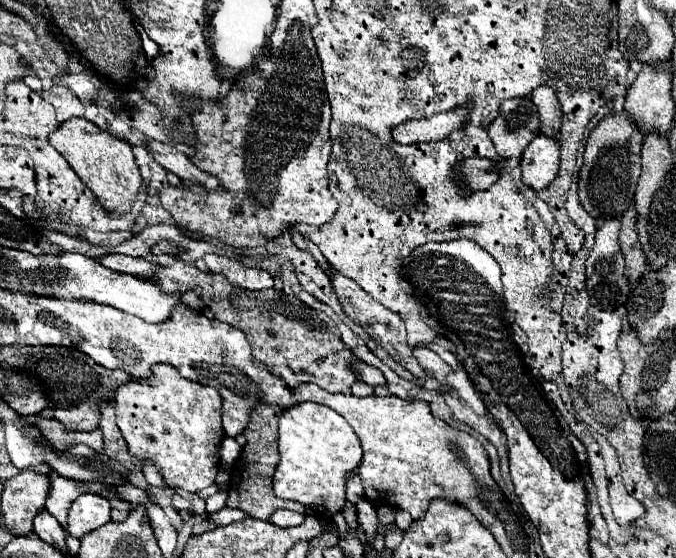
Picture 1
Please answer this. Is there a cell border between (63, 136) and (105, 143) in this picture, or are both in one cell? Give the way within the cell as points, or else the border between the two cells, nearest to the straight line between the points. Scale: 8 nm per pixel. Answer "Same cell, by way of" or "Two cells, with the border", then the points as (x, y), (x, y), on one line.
Same cell, by way of (84, 144)

